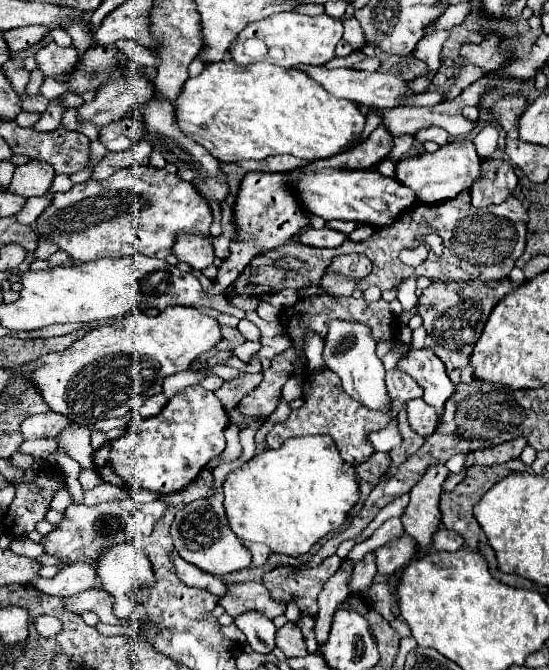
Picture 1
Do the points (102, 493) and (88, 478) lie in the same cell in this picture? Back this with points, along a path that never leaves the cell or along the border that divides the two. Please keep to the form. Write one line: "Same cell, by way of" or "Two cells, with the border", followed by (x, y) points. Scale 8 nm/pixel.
Two cells, with the border (83, 491), (90, 491), (92, 488), (95, 488), (101, 482)

